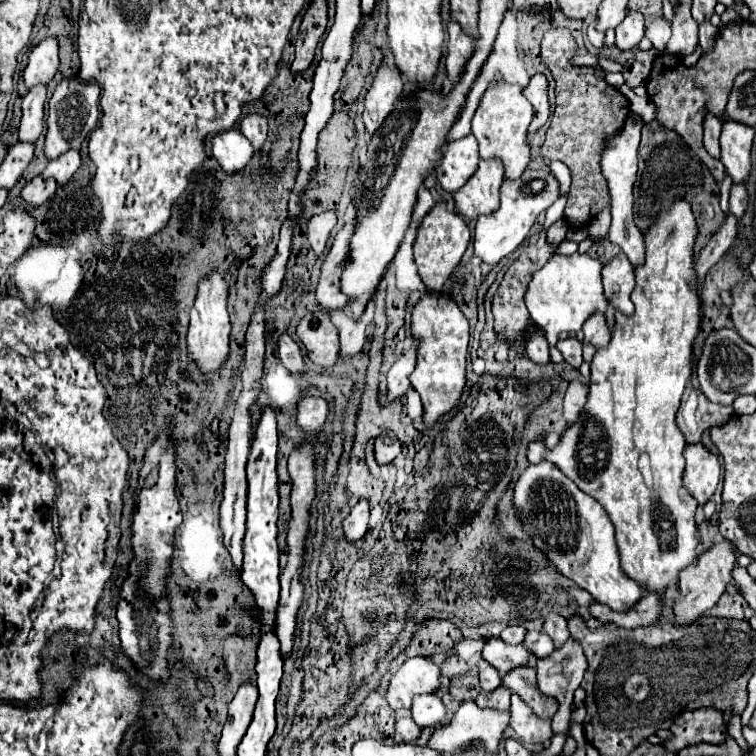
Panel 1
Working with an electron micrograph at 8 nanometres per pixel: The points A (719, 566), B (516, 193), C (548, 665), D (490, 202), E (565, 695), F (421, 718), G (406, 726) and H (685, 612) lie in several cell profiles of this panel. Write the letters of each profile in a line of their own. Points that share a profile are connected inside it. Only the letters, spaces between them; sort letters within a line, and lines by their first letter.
A H
B
C E
D
F
G

